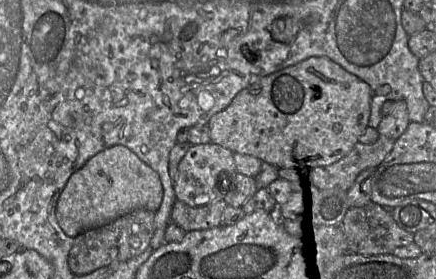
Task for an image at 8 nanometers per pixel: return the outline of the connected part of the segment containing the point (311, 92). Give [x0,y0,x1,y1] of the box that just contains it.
[207,57,372,170]

